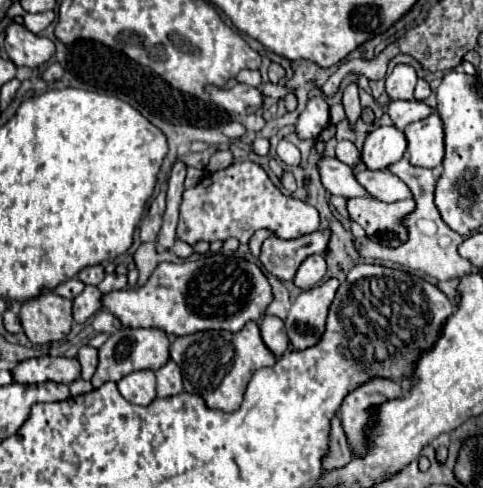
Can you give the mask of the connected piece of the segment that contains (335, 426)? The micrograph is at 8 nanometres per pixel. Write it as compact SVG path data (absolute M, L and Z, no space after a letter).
M333 415L331 433L329 433L329 451L321 461L323 469L325 471L337 469L337 467L345 465L345 461L349 461L349 457L351 457L351 449L347 443L347 435L341 427L341 419L339 419L339 415Z

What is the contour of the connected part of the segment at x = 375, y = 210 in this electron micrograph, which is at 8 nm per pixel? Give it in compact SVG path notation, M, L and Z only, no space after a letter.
M357 197L347 201L347 209L353 221L357 221L369 239L385 247L399 247L407 241L409 233L403 219L415 211L415 201L395 201L383 203L375 197Z

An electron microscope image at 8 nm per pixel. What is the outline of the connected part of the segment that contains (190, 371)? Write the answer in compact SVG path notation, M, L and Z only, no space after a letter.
M249 321L241 331L201 331L177 337L171 345L171 359L181 367L183 385L187 393L201 395L209 409L235 411L243 401L245 387L257 369L271 367L277 357L269 353L259 335L255 321Z

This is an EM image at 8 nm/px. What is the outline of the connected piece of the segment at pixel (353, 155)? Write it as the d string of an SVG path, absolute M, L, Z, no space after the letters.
M339 141L337 143L337 159L347 163L347 165L351 165L351 167L359 167L361 165L361 153L351 141Z

